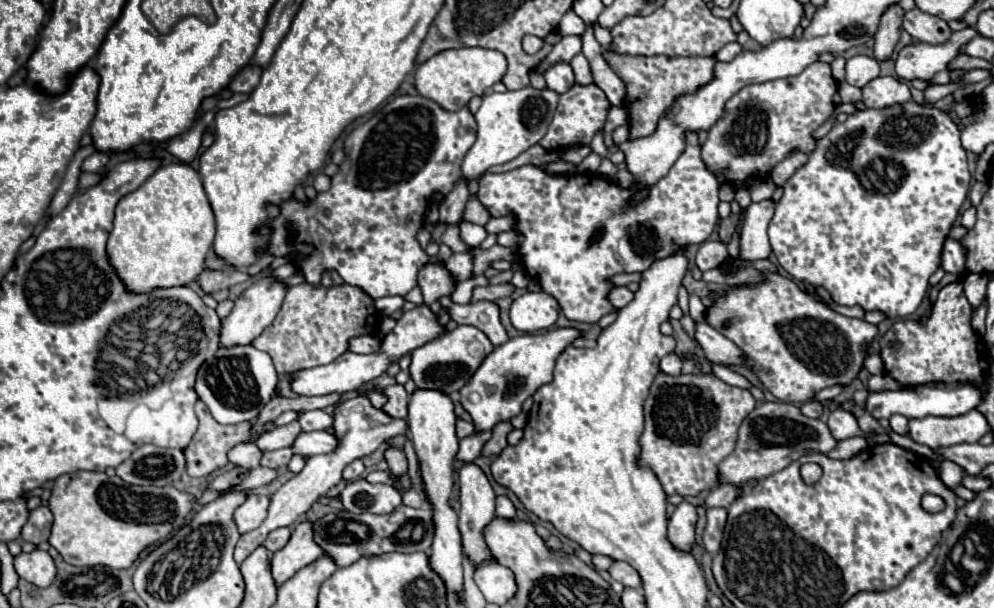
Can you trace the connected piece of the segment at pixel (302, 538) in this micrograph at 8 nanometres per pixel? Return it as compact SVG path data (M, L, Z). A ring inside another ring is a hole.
M310 520L298 522L288 544L272 556L272 576L276 584L280 586L322 554L324 550L314 542L314 524Z

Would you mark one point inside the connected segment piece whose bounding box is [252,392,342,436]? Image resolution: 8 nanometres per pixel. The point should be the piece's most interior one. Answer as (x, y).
(277, 405)

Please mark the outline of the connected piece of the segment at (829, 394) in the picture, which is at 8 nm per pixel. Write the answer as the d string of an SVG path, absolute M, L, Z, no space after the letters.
M842 384L828 386L828 388L820 390L820 394L816 394L816 398L814 398L814 400L818 400L818 402L824 402L824 400L834 400L834 398L836 398L842 390L844 390L844 386L842 386Z

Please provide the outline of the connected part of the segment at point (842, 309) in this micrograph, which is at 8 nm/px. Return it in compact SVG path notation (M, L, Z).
M828 304L834 312L838 312L838 314L844 314L844 316L852 316L852 318L862 318L864 316L864 310L860 310L860 306L852 306L852 308L848 308L848 306L840 306L840 304Z

